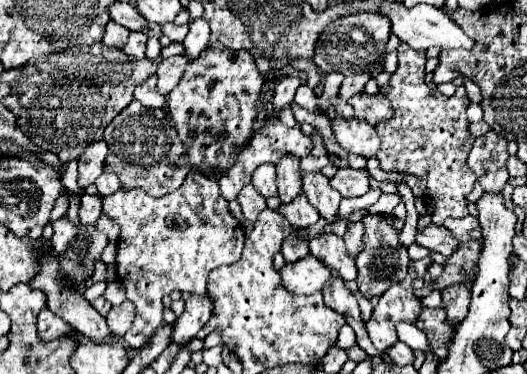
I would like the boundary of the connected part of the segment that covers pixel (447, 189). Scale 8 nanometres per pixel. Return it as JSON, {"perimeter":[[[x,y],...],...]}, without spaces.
{"perimeter":[[[399,45],[397,53],[399,53],[399,65],[397,65],[397,71],[391,75],[391,79],[387,83],[389,89],[385,93],[385,97],[393,105],[395,115],[393,115],[393,119],[377,125],[377,135],[381,139],[381,147],[377,151],[377,157],[381,161],[381,169],[383,171],[411,173],[411,175],[423,177],[427,181],[429,199],[434,202],[436,209],[435,213],[431,215],[432,223],[441,225],[447,217],[463,218],[467,215],[467,201],[465,199],[473,191],[473,185],[477,181],[475,173],[467,165],[467,155],[473,147],[475,137],[471,137],[471,133],[469,133],[469,121],[465,115],[465,111],[469,107],[465,87],[459,87],[453,97],[445,97],[439,91],[429,89],[425,83],[425,51],[411,49],[409,45]]]}

